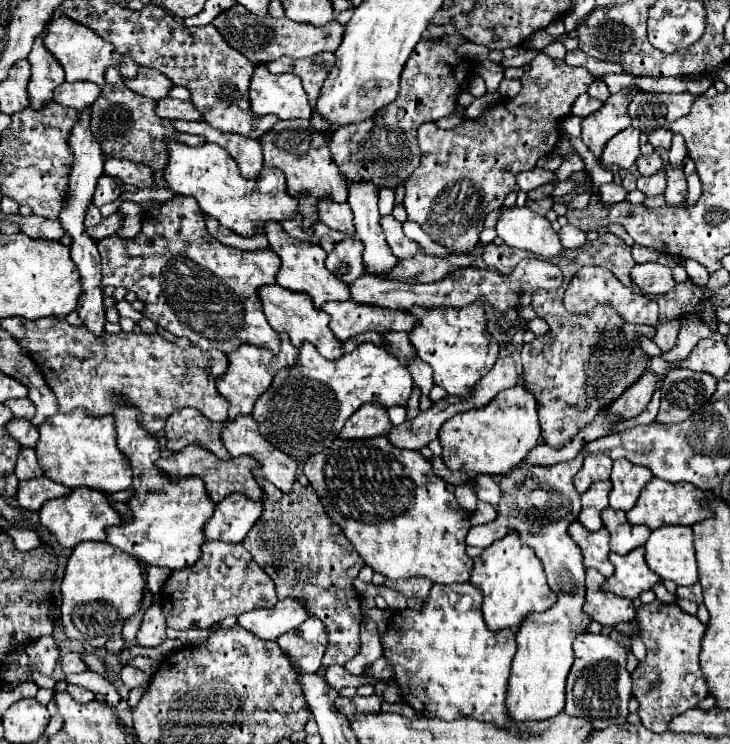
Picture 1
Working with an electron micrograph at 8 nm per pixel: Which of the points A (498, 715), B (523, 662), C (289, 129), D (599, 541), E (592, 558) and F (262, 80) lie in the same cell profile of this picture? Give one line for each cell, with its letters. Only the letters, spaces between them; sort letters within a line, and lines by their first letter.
A
B
C
D E
F

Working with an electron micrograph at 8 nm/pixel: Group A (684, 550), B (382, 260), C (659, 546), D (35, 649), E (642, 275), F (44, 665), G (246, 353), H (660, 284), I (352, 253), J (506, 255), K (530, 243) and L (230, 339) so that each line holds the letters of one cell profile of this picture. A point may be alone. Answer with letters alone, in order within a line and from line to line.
A C
B
D F
E H
G
I
J
K
L

